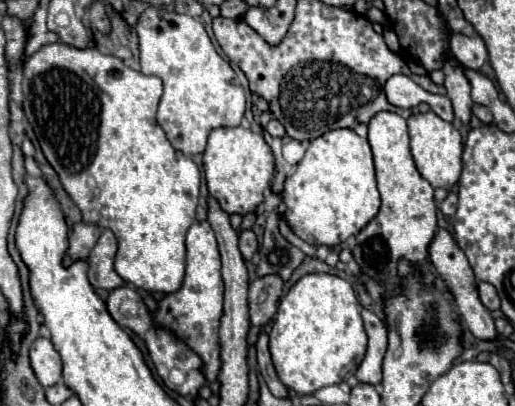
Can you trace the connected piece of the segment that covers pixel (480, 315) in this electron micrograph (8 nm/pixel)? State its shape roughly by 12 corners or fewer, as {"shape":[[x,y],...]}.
{"shape":[[438,228],[428,258],[454,294],[468,330],[496,340],[474,272],[452,234]]}

